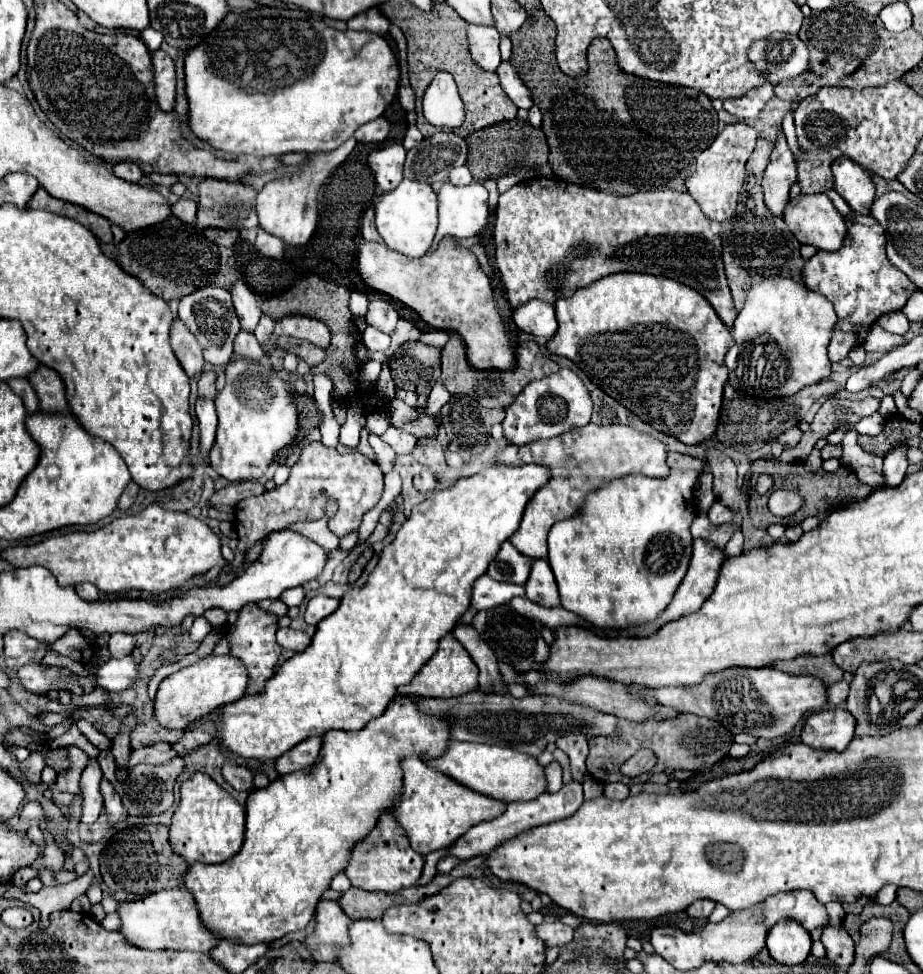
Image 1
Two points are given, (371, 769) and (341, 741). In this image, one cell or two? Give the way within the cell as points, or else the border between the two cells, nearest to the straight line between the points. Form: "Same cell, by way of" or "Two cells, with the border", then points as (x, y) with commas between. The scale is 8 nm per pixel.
Same cell, by way of (359, 753), (342, 746)

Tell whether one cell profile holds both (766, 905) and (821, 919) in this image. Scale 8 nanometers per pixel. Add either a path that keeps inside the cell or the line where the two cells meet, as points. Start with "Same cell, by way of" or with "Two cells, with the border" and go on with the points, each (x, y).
Same cell, by way of (797, 911), (813, 913)

